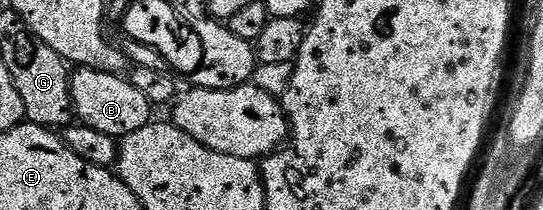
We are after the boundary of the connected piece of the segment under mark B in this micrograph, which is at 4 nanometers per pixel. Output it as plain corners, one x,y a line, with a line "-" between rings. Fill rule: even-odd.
91,67
77,68
70,76
70,106
77,122
82,123
85,127
97,129
99,133
108,133
116,141
120,141
125,135
136,133
136,129
144,129
152,121
152,104
150,98
136,85
130,83
129,78
112,71
97,71

